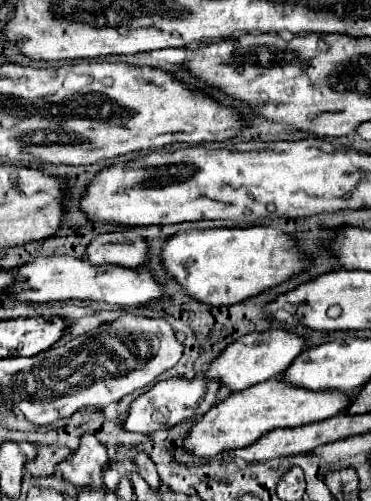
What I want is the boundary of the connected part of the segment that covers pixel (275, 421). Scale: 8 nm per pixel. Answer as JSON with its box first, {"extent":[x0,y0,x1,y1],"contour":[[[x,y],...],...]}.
{"extent":[185,379,351,459],"contour":[[[269,379],[257,383],[249,389],[235,391],[225,401],[219,401],[205,417],[193,425],[191,433],[185,439],[185,449],[197,457],[213,459],[221,451],[247,447],[255,443],[267,431],[279,427],[301,427],[307,423],[331,419],[343,413],[351,403],[351,395],[343,391],[309,391],[305,387],[289,385],[281,379]]]}

